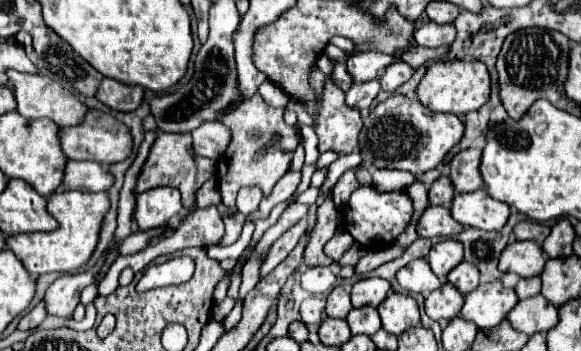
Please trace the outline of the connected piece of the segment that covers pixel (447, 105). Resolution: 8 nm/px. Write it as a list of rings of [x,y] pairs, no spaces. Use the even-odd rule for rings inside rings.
[[[435,61],[427,67],[419,87],[417,87],[419,101],[431,109],[441,113],[455,113],[465,115],[469,111],[477,111],[489,99],[489,73],[481,61]]]

